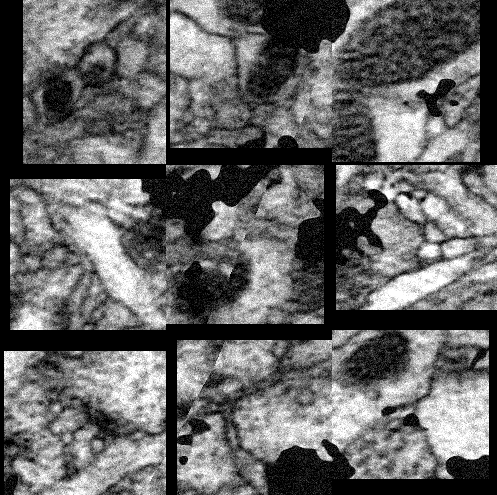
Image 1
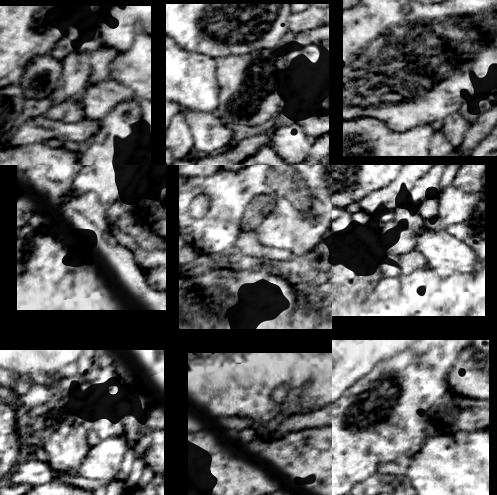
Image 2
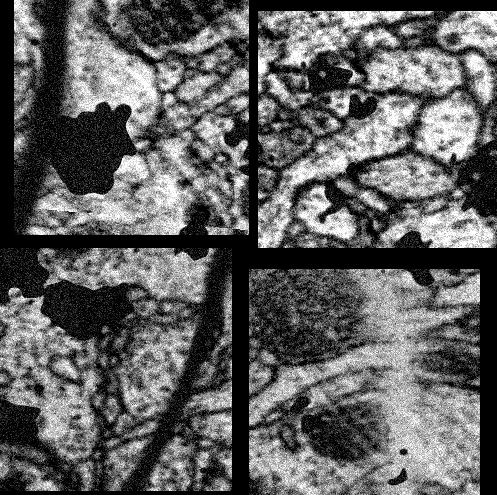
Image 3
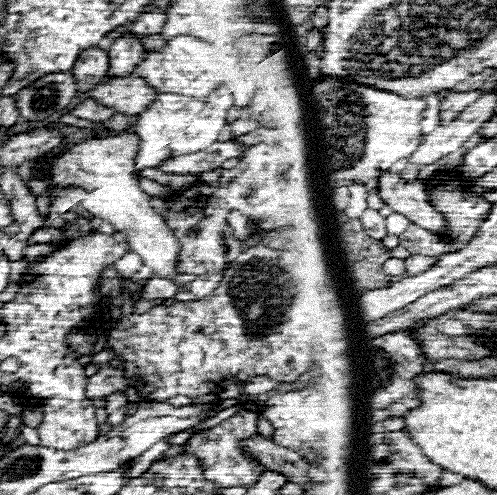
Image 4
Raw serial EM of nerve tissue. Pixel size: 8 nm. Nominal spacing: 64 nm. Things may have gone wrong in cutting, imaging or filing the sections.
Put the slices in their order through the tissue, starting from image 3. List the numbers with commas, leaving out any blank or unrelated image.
3, 4, 1, 2

